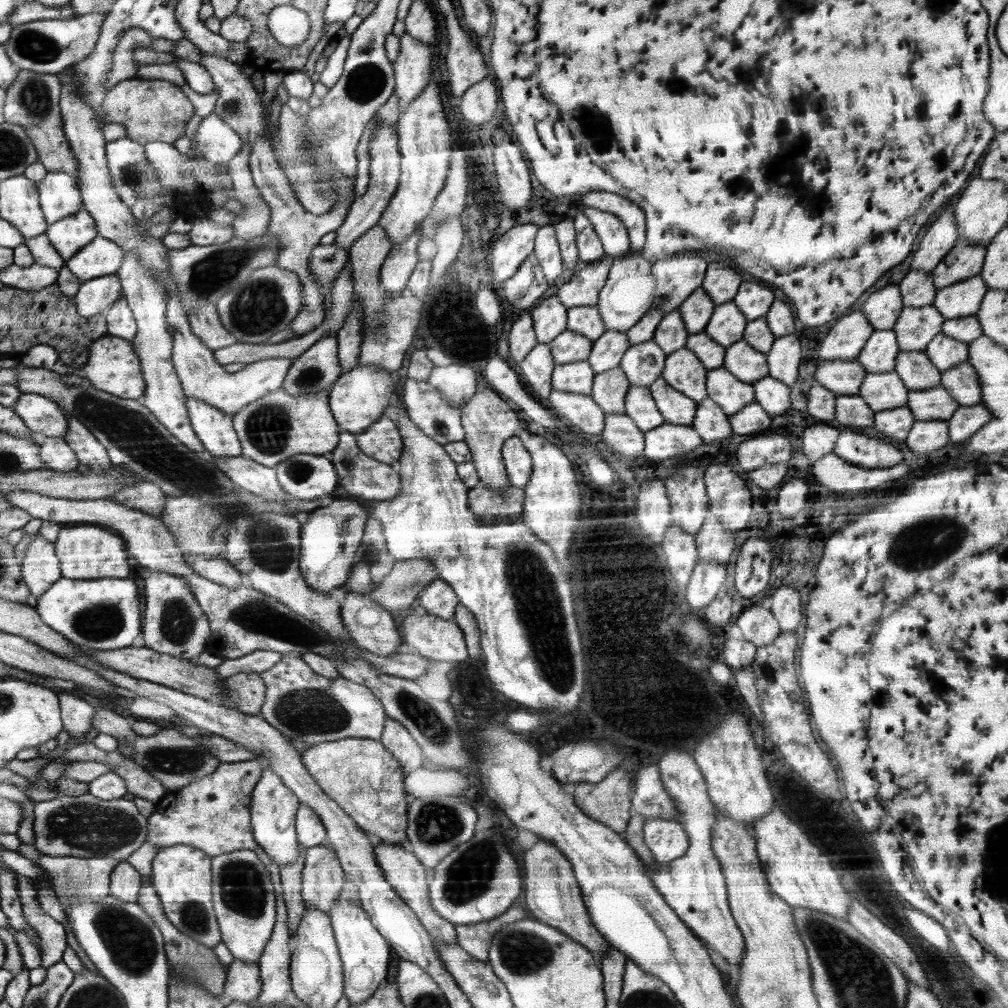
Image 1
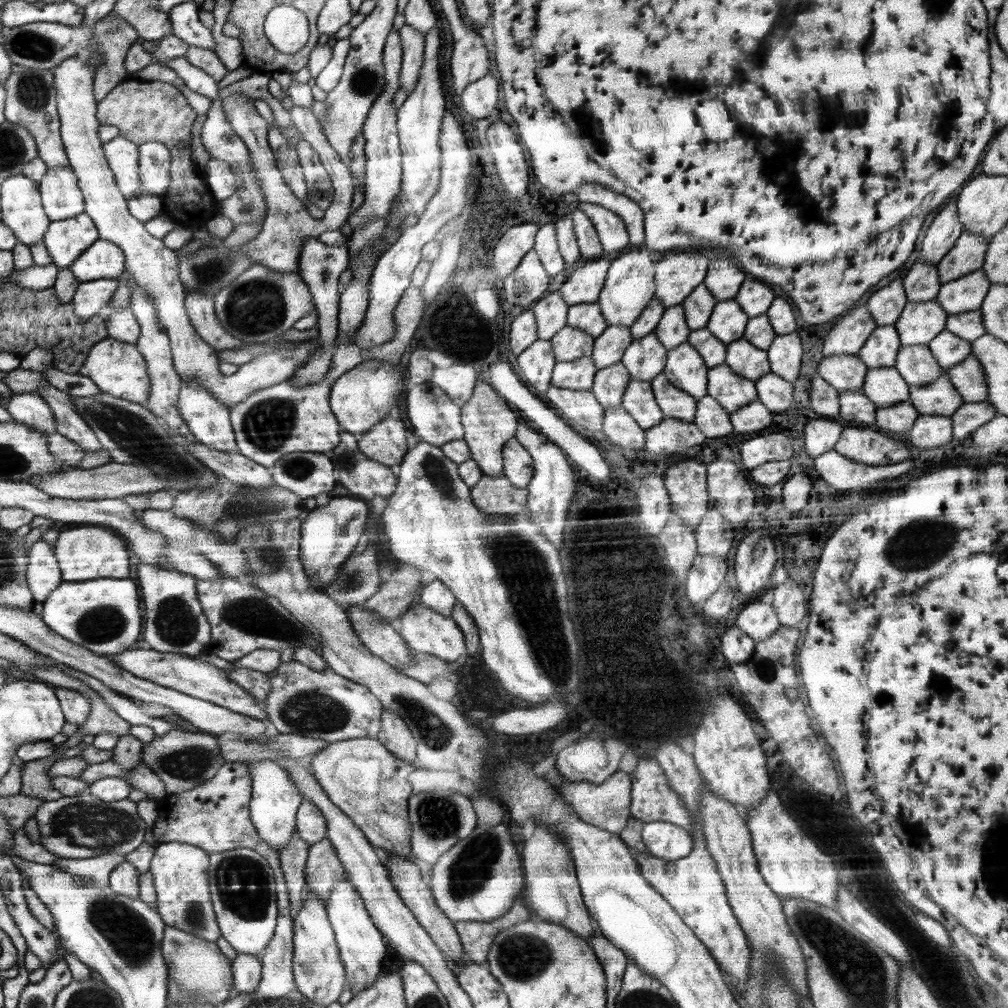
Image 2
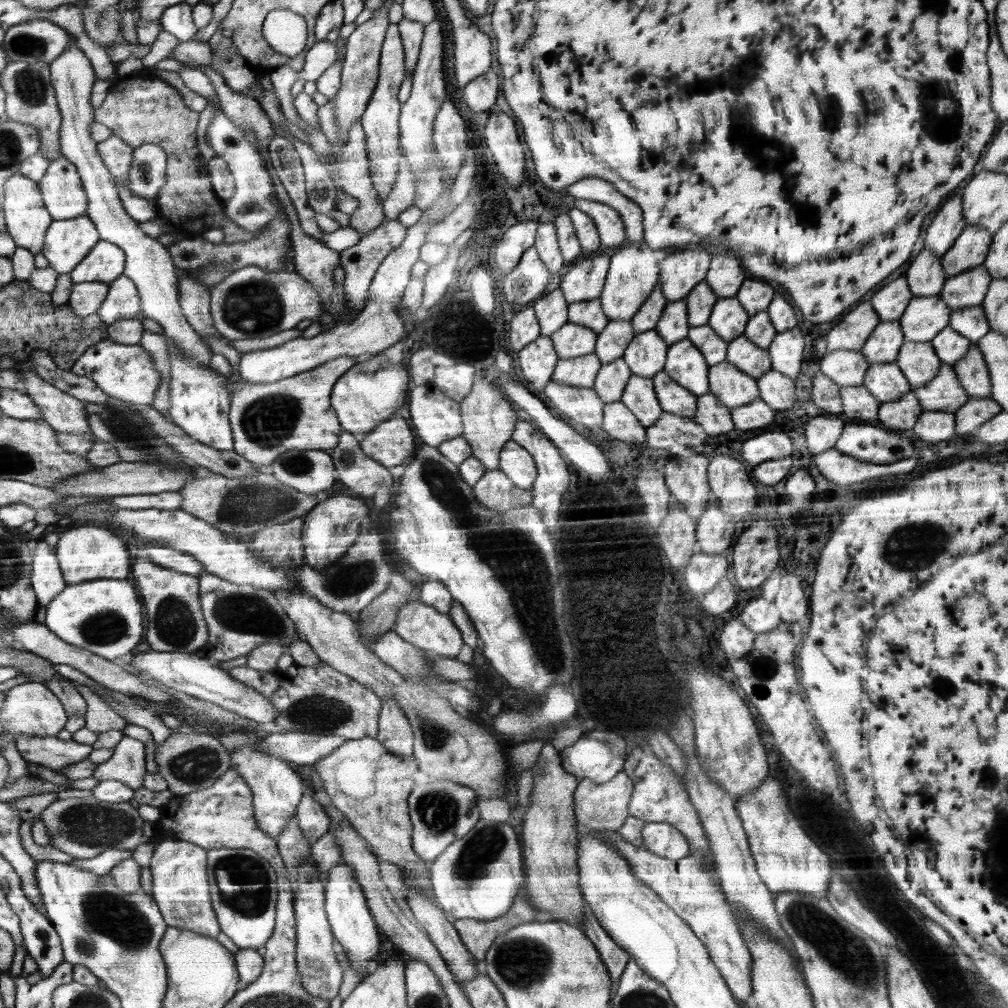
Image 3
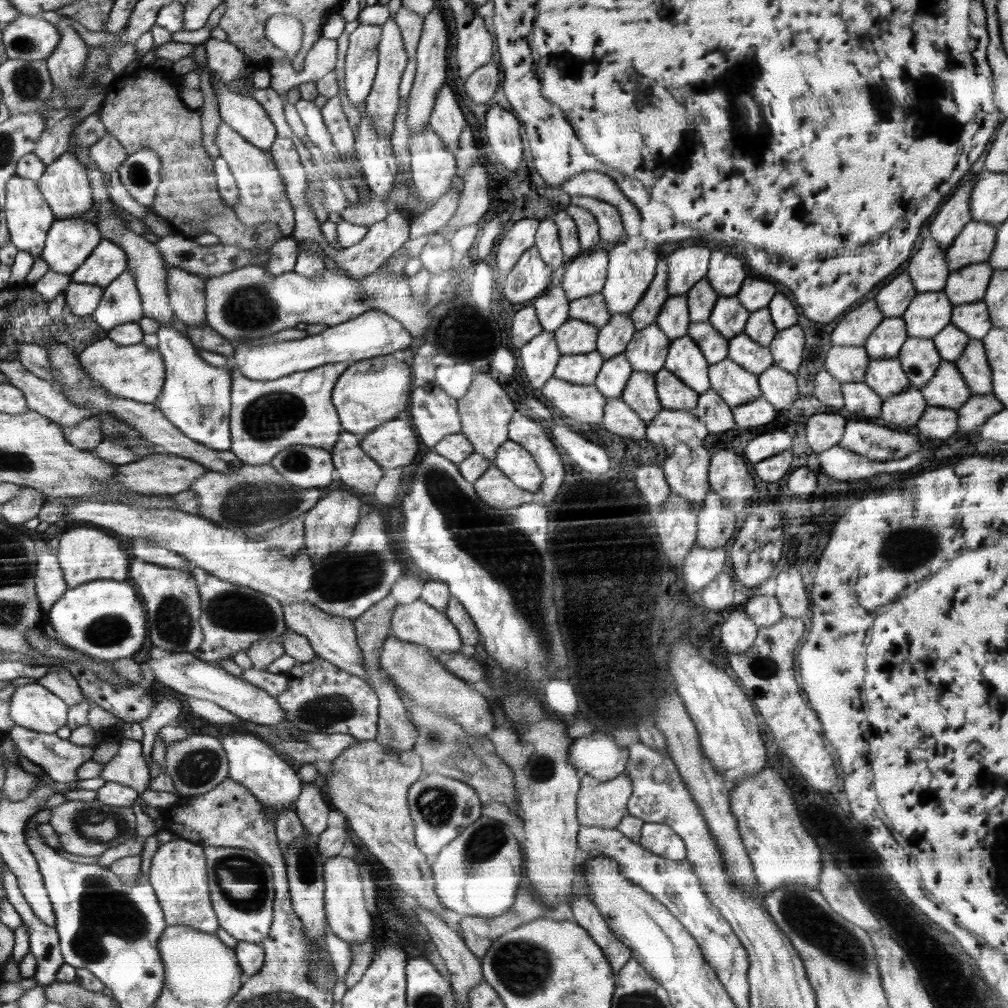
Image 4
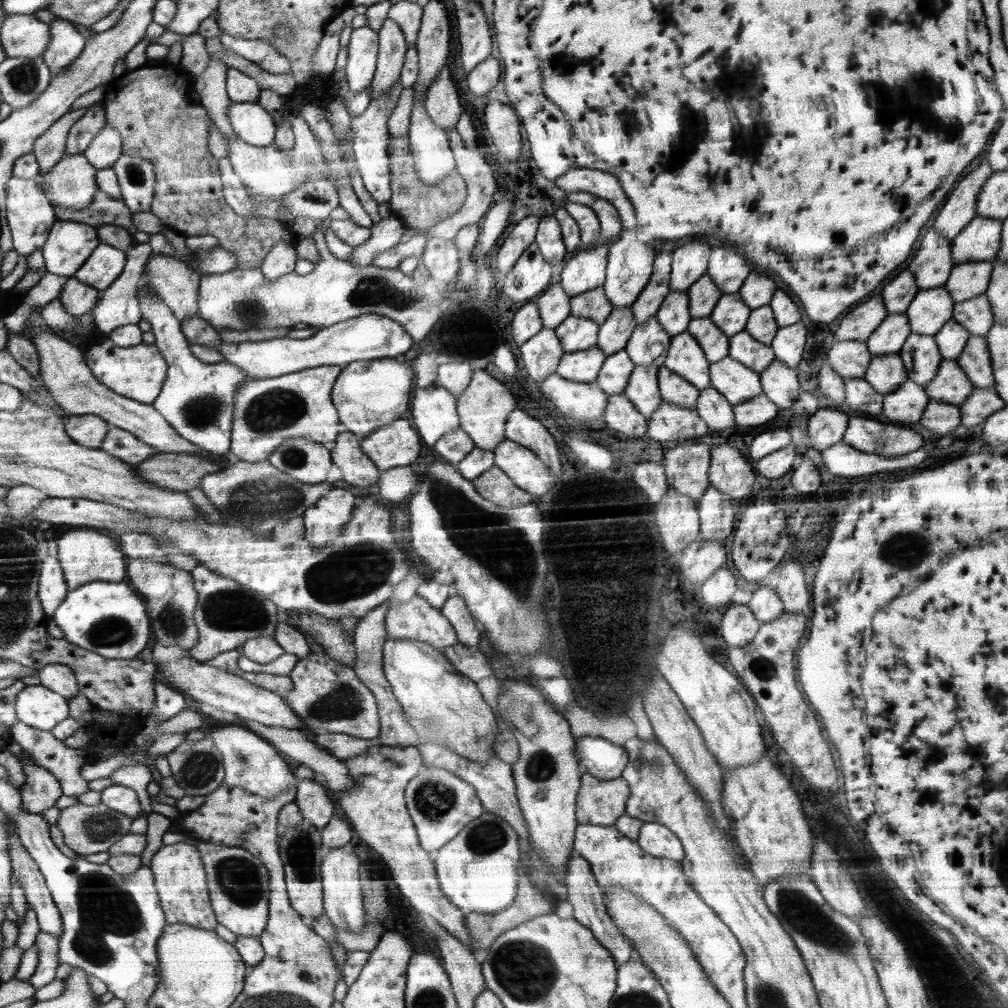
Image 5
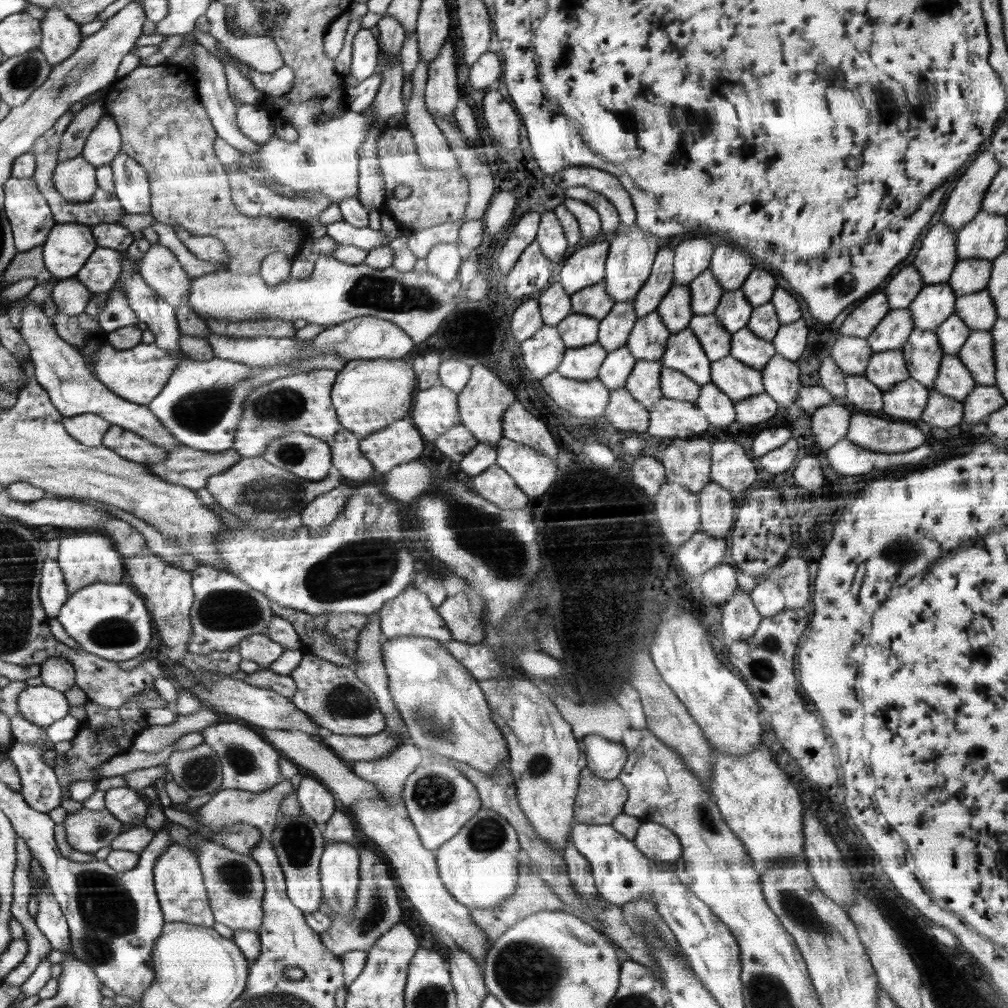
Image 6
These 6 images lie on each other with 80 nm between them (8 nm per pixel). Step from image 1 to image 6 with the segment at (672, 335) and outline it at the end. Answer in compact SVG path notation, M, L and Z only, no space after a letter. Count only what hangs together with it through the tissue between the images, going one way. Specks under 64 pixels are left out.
M673 284L668 294L657 307L656 312L671 334L682 332L694 316L690 310L691 296L688 285Z

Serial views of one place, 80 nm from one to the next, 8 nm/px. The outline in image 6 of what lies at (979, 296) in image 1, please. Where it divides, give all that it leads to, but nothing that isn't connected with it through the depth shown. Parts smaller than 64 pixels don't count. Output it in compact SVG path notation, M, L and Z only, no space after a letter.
M988 259L958 260L947 283L958 297L987 289L992 273L992 262Z

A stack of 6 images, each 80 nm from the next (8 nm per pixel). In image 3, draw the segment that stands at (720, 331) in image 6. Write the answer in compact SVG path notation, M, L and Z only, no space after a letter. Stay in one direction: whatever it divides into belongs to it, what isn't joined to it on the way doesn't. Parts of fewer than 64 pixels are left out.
M710 325L690 327L689 329L688 340L702 353L710 367L726 361L729 342L719 338Z

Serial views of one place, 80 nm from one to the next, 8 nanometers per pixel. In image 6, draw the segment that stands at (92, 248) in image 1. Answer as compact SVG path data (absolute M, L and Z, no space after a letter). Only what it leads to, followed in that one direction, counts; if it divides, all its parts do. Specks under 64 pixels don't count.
M99 247L90 260L74 278L84 284L93 294L108 293L123 272L123 255L113 248Z

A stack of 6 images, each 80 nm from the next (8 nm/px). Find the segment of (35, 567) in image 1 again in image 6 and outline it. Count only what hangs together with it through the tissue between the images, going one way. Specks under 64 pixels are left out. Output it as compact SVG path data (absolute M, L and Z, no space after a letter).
M56 559L43 560L42 584L40 585L40 602L50 618L56 617L60 612L69 592L65 583L62 569Z

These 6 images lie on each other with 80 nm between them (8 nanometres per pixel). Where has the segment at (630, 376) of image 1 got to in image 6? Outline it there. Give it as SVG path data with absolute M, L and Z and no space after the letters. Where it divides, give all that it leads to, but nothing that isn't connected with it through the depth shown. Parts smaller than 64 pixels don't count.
M654 311L636 319L625 346L636 360L658 361L666 352L670 336L671 332L658 316L658 312Z

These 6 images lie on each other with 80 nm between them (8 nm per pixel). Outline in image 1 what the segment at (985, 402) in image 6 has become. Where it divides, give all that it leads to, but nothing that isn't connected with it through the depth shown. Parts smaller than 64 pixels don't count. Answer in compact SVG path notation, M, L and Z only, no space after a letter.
M982 404L962 406L947 420L949 428L949 439L952 442L968 440L970 436L980 430L993 414Z

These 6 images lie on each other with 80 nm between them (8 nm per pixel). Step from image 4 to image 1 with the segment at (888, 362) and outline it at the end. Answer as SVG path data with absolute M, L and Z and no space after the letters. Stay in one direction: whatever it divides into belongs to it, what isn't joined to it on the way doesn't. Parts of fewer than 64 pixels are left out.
M896 371L867 373L862 381L859 395L875 412L895 409L907 404L909 388Z

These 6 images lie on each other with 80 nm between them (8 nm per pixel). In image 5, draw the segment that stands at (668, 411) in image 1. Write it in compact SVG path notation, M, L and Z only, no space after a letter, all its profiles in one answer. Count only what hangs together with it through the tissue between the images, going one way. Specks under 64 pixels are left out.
M668 367L658 368L659 391L663 401L694 409L701 391Z

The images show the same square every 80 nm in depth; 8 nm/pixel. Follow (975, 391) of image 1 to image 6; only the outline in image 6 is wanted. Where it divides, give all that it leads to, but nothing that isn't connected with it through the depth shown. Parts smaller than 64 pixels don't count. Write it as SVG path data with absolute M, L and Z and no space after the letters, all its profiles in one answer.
M973 330L957 352L978 385L996 385L991 330Z

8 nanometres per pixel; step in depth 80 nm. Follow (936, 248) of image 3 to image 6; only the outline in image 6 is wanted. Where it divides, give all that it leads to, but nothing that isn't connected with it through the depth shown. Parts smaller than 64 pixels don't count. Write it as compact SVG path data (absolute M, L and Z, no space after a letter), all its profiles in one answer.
M991 148L978 152L948 196L940 221L956 232L970 222L981 211L984 195L1001 167Z

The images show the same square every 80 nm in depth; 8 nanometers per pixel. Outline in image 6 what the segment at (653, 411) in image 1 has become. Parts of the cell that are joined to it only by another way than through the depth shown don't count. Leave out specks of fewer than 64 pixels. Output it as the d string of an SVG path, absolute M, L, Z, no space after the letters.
M637 360L632 372L628 375L625 389L650 412L652 405L663 397L660 384L661 360Z

